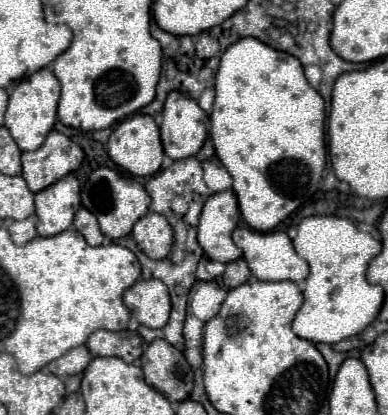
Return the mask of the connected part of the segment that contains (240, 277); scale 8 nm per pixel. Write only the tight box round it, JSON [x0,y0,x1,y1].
[222,258,250,288]

